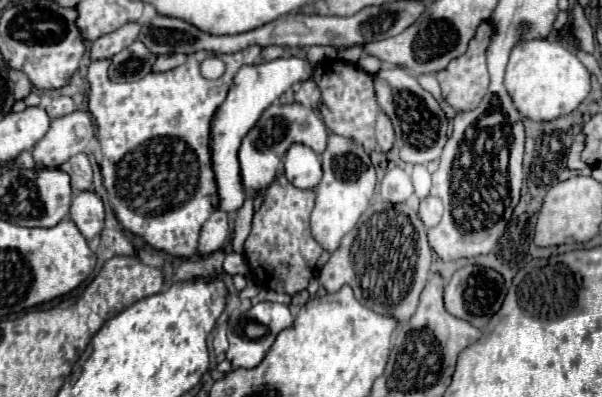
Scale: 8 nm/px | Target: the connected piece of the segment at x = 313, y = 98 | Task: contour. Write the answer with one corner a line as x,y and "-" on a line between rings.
306,80
306,82
300,84
300,90
296,90
296,102
306,106
306,108
318,110
318,106
320,106
320,88
316,86
314,80

